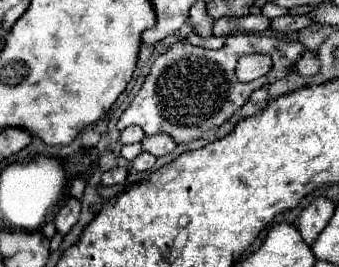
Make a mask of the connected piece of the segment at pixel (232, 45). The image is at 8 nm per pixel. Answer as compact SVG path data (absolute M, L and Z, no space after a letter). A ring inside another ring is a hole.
M227 36L225 44L219 50L207 50L193 46L189 42L175 42L167 52L159 54L129 108L121 114L117 128L125 130L127 126L139 126L145 136L169 134L177 144L189 144L199 138L201 128L217 128L227 122L235 110L239 110L251 96L253 90L261 88L267 82L275 82L289 74L293 62L305 52L305 46L299 40L271 38L271 36ZM245 54L269 54L275 62L271 72L257 82L239 82L235 76L235 64ZM205 98L213 98L209 106Z

